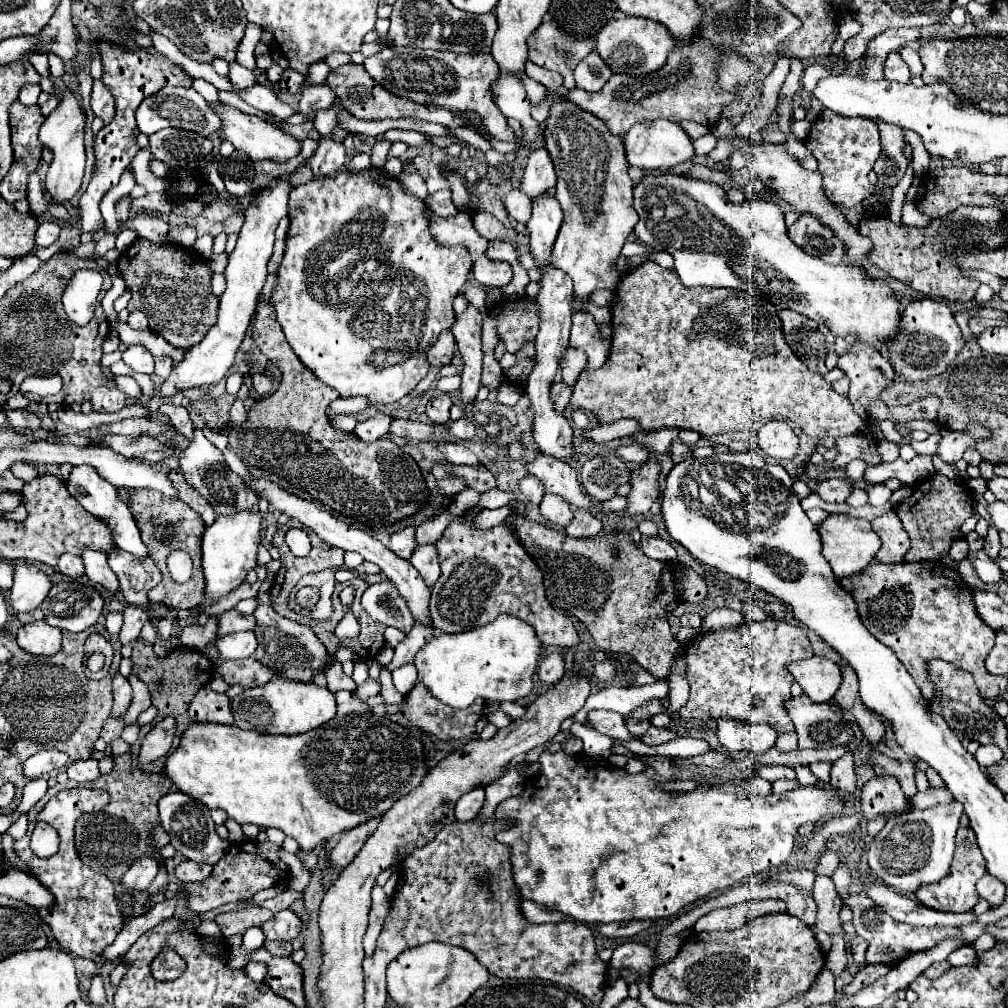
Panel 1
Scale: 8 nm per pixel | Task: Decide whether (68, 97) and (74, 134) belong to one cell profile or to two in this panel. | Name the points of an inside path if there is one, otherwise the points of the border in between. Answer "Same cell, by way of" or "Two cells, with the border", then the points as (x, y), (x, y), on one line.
Same cell, by way of (70, 117)

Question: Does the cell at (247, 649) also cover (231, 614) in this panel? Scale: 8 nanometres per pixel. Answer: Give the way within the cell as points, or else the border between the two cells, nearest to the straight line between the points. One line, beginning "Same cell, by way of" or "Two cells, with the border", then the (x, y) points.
Two cells, with the border (216, 640), (221, 640), (222, 637), (225, 637), (230, 633), (254, 630)

